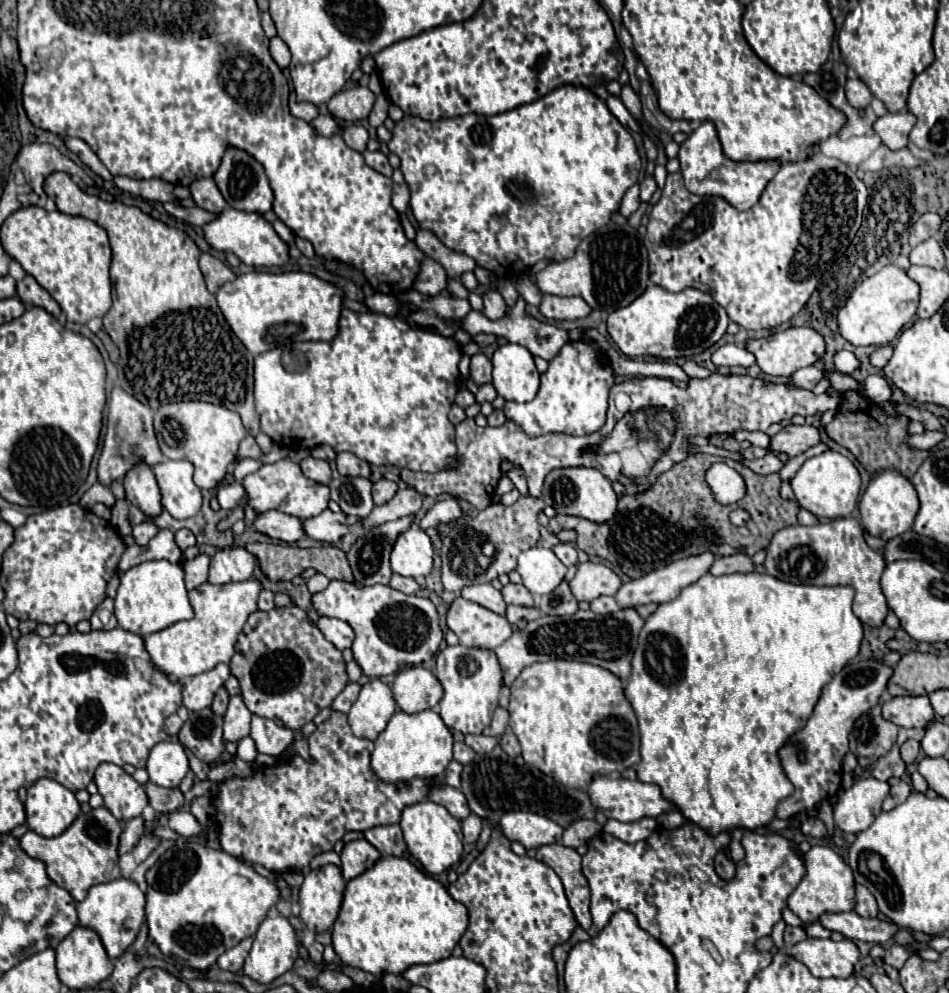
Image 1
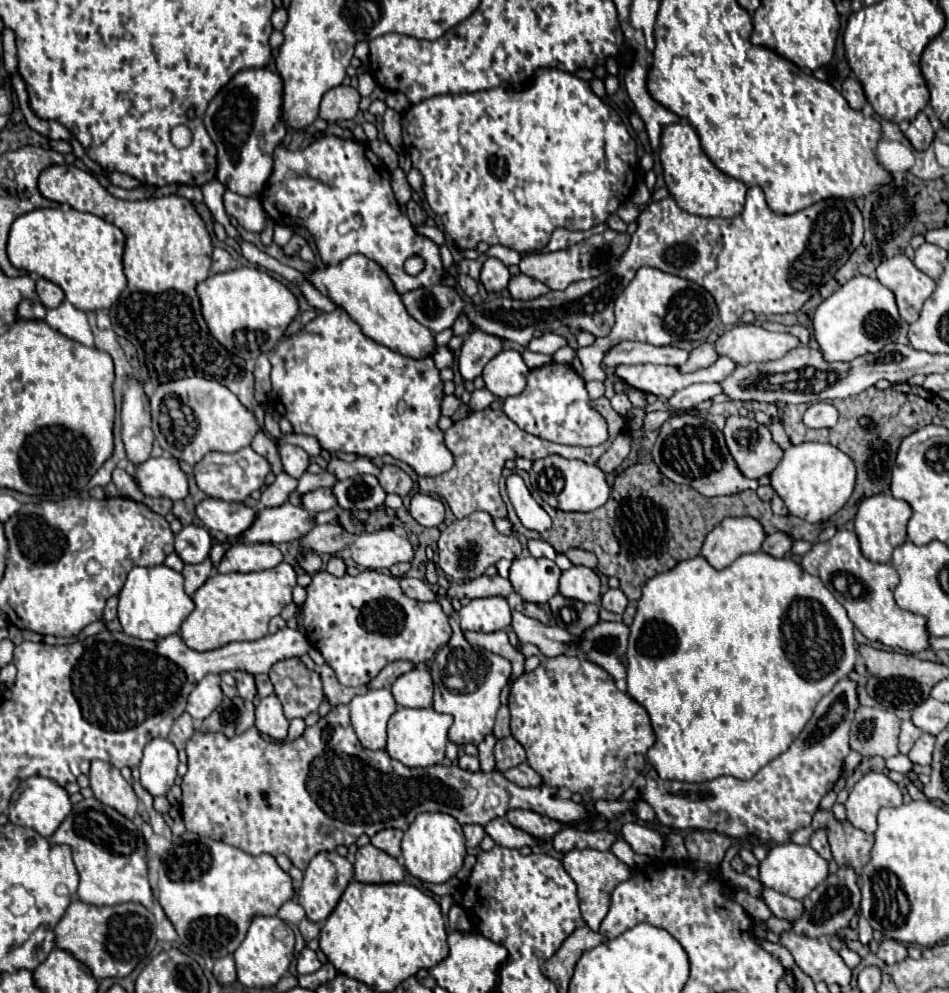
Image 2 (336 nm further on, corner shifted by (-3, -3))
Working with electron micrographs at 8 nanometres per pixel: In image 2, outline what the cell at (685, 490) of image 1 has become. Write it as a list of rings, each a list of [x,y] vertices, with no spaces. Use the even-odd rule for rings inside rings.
[[[649,462],[649,464],[629,466],[627,470],[617,474],[615,484],[611,488],[609,502],[591,514],[591,524],[593,524],[591,532],[593,534],[587,534],[587,514],[553,510],[539,494],[532,492],[537,503],[553,518],[553,528],[547,530],[547,533],[539,534],[539,532],[527,530],[519,522],[517,514],[513,512],[513,506],[509,502],[506,490],[506,480],[513,473],[521,476],[526,485],[531,487],[529,474],[526,471],[503,469],[499,488],[503,501],[509,508],[509,522],[513,524],[513,532],[519,532],[527,538],[547,539],[547,542],[555,548],[555,552],[567,552],[569,548],[581,548],[581,550],[593,552],[599,560],[599,572],[605,576],[615,576],[621,584],[619,588],[625,592],[625,596],[631,602],[641,598],[641,588],[649,578],[653,578],[659,572],[671,570],[681,560],[695,558],[701,552],[701,544],[703,544],[705,536],[715,526],[719,526],[719,522],[723,518],[753,516],[763,524],[767,534],[773,534],[777,530],[785,530],[795,540],[801,540],[801,538],[815,540],[817,534],[825,528],[825,524],[819,524],[819,526],[807,524],[807,522],[797,520],[795,516],[787,516],[783,520],[777,518],[775,514],[769,512],[769,506],[763,506],[763,500],[759,500],[759,496],[753,490],[745,490],[745,492],[733,494],[733,496],[719,496],[719,498],[701,496],[691,486],[673,484],[657,470],[657,466],[653,462]]]

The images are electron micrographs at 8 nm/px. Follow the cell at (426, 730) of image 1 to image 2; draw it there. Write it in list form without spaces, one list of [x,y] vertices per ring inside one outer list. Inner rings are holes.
[[[397,708],[387,724],[387,752],[391,758],[403,762],[405,766],[433,766],[445,758],[445,744],[447,744],[447,730],[453,724],[451,716],[439,714],[433,708]]]

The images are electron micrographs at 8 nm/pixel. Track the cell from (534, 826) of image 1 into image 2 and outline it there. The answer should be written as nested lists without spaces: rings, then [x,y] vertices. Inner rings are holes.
[[[511,810],[511,812],[507,812],[507,820],[515,828],[525,830],[539,840],[551,840],[563,828],[563,824],[559,824],[557,820],[551,820],[547,816],[531,812],[531,810]]]

